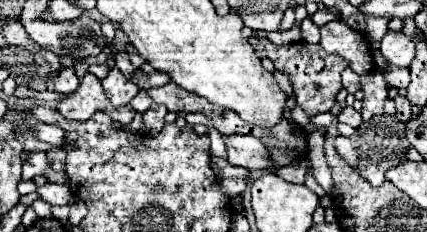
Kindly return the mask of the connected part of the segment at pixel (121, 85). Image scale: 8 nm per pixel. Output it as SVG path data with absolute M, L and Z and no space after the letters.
M117 66L109 70L109 74L101 80L101 84L113 106L127 106L131 98L139 92L139 88L131 80L127 80Z

